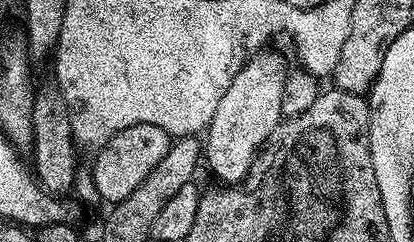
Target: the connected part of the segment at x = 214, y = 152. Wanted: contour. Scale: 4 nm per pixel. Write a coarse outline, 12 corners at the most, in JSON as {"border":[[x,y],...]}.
{"border":[[243,64],[204,133],[223,185],[245,180],[283,119],[288,68]]}

